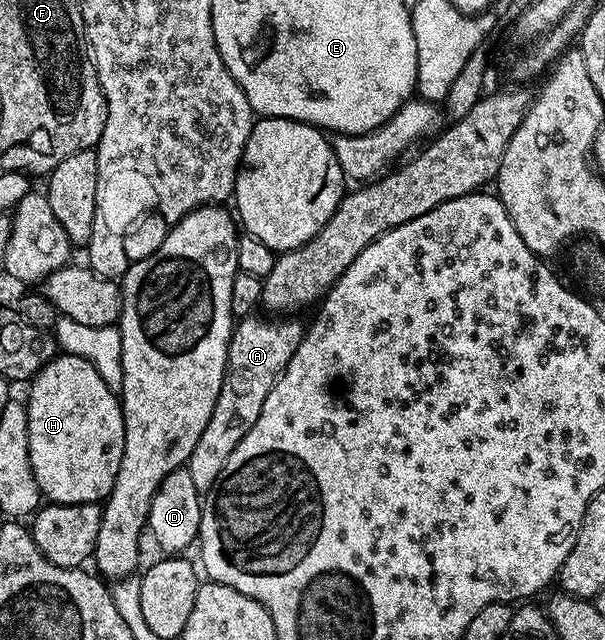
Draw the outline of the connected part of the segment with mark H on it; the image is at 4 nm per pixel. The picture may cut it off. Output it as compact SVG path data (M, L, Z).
M61 352L40 368L27 386L28 422L30 423L30 467L41 494L58 505L103 502L112 494L114 479L124 454L124 410L117 394L102 383L102 375L78 355Z

